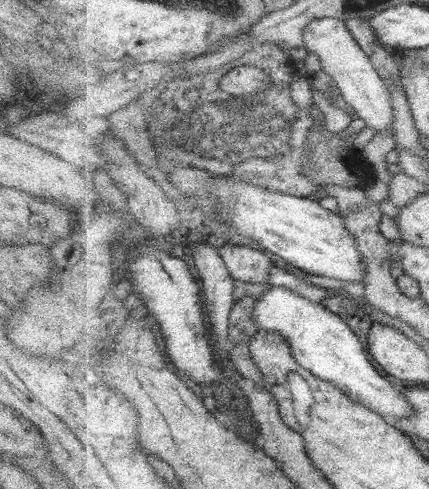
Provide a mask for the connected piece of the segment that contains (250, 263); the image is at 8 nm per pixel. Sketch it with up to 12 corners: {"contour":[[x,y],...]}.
{"contour":[[232,244],[219,253],[236,281],[270,282],[269,253]]}

